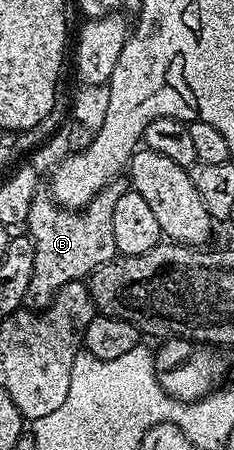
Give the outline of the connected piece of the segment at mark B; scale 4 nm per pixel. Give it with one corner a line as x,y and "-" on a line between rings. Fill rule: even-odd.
117,178
106,185
87,206
79,210
60,207
47,191
37,191
30,202
26,221
27,235
34,242
34,270
26,297
29,309
43,310
66,282
84,280
95,268
100,268
118,255
114,246
114,206
126,191
123,179

